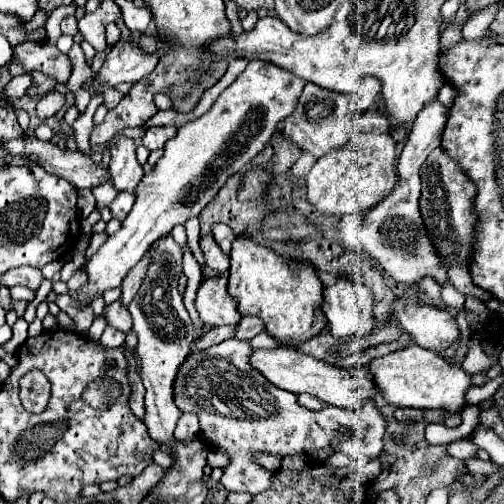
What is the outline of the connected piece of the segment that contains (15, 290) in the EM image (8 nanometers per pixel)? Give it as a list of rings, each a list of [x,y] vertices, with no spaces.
[[[20,285],[10,288],[10,295],[13,300],[24,300],[28,303],[35,298],[35,293],[31,289]]]

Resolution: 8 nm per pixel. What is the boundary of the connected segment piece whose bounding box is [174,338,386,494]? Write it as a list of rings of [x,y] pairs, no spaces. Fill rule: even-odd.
[[[224,340],[208,350],[192,352],[180,366],[174,384],[174,402],[182,412],[196,412],[200,418],[200,436],[212,442],[212,448],[226,450],[232,458],[224,468],[222,484],[228,492],[260,494],[268,488],[272,472],[252,462],[254,450],[266,450],[278,456],[306,454],[336,442],[336,452],[352,458],[366,454],[368,458],[380,456],[384,436],[384,418],[374,400],[362,412],[348,412],[326,406],[320,412],[310,412],[298,406],[296,396],[270,384],[248,362],[252,346],[246,340]]]

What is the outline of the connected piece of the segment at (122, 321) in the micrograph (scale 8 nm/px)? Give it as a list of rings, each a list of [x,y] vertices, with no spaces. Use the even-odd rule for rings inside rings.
[[[114,300],[114,302],[106,304],[106,308],[104,308],[104,318],[106,318],[108,326],[112,326],[112,328],[116,328],[116,330],[124,330],[124,332],[130,332],[130,330],[132,330],[130,312],[122,306],[120,300]]]

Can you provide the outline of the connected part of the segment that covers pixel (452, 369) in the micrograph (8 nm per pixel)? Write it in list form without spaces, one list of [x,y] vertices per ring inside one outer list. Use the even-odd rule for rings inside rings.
[[[418,344],[374,358],[368,368],[384,400],[396,408],[442,408],[448,412],[460,412],[466,406],[464,394],[472,384],[470,376],[460,366],[450,364],[446,358],[420,348]]]

